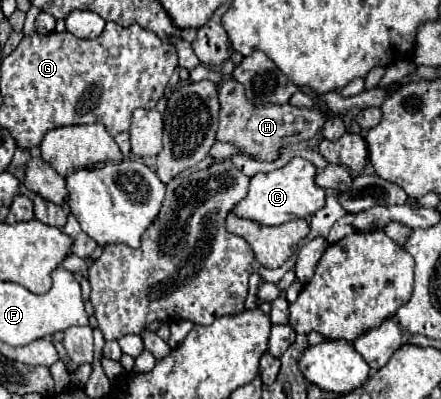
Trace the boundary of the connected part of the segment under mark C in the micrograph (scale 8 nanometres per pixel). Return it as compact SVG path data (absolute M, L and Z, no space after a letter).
M293 157L281 169L271 173L257 173L249 181L249 191L243 201L239 201L233 209L237 217L257 221L259 225L281 225L297 217L309 217L325 203L325 191L315 185L315 165L307 159Z

